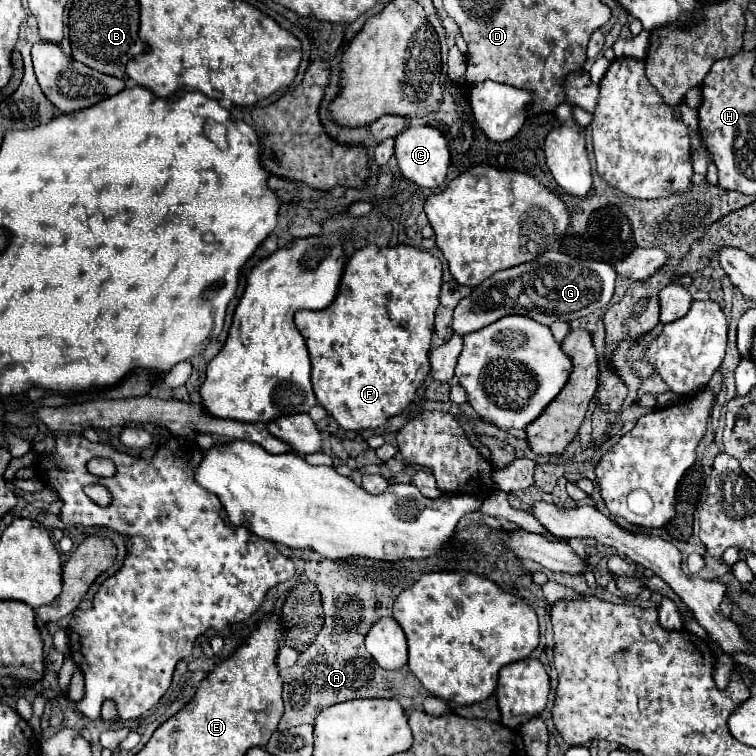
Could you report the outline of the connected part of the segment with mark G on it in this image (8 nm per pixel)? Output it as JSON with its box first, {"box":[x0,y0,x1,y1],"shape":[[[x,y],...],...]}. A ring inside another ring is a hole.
{"box":[453,251,617,335],"shape":[[[547,251],[539,259],[493,273],[477,285],[473,293],[459,301],[453,315],[453,331],[467,335],[479,331],[505,315],[525,315],[541,325],[555,321],[575,321],[599,309],[605,309],[613,297],[617,273],[605,261],[575,259],[565,253]]]}

